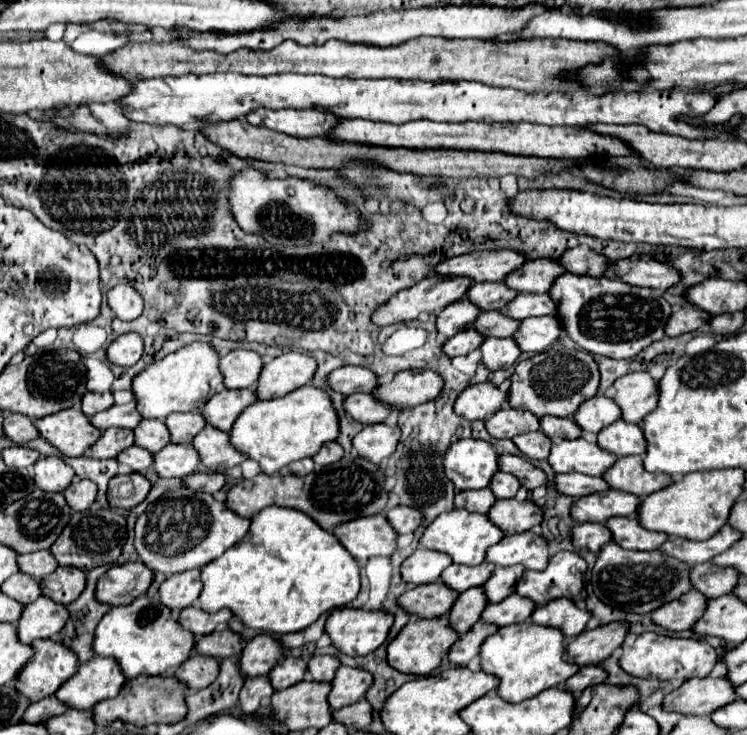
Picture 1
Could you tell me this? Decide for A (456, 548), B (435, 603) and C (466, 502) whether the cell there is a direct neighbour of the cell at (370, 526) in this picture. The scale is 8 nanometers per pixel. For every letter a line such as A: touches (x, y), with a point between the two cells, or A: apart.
A: apart
B: apart
C: apart

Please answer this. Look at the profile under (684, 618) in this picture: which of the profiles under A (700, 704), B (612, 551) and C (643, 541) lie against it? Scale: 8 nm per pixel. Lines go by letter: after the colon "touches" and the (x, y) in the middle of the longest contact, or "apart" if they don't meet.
A: apart
B: touches (669, 601)
C: apart

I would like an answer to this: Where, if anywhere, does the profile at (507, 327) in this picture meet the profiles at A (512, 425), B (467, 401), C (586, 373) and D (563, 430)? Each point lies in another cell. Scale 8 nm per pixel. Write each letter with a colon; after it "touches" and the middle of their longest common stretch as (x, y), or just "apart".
A: apart
B: apart
C: apart
D: apart

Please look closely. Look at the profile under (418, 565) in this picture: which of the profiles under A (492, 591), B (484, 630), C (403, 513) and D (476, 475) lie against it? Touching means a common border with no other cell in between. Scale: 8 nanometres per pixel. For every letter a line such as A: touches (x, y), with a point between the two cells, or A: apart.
A: apart
B: apart
C: apart
D: apart

